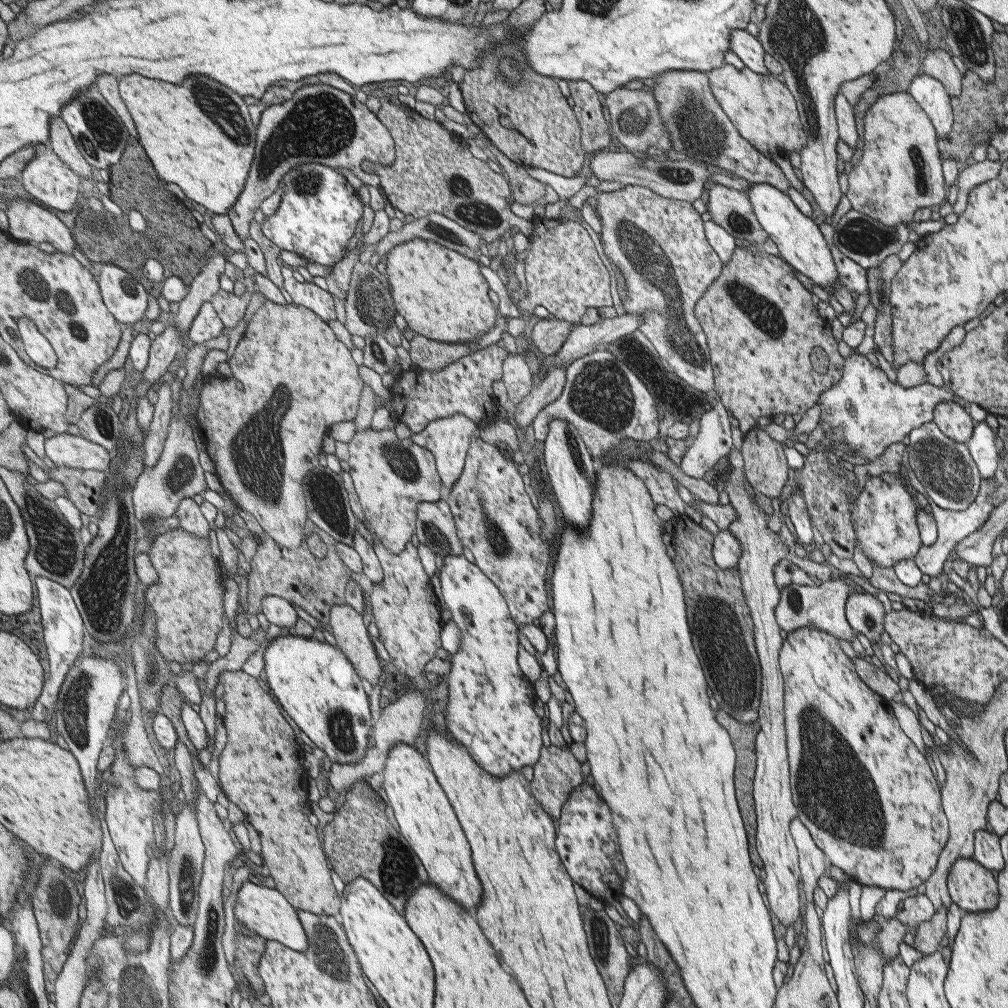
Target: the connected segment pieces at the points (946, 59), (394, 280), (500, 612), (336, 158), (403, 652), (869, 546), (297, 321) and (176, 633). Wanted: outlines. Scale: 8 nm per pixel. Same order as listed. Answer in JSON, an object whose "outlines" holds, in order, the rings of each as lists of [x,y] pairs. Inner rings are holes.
{"outlines":[[[[946,49],[926,51],[921,64],[923,74],[937,80],[950,98],[960,94],[962,76]]],[[[414,238],[393,246],[386,254],[384,263],[394,309],[416,334],[439,343],[469,343],[479,340],[481,334],[487,334],[487,330],[493,326],[495,308],[487,298],[489,288],[485,284],[485,278],[479,274],[477,262],[469,257],[432,240]]],[[[447,556],[441,562],[441,568],[439,570],[439,582],[441,586],[441,598],[443,598],[443,604],[447,606],[447,610],[451,613],[451,621],[455,626],[459,628],[460,647],[455,654],[450,654],[449,662],[451,669],[449,674],[444,676],[448,688],[448,698],[443,702],[443,716],[446,729],[451,732],[453,738],[457,738],[459,744],[465,744],[465,748],[472,755],[472,759],[487,772],[489,775],[505,774],[509,775],[515,771],[520,771],[522,766],[533,766],[536,760],[540,758],[539,750],[541,748],[541,724],[539,724],[539,718],[535,716],[533,712],[533,688],[527,680],[523,680],[523,674],[521,674],[518,662],[515,662],[517,658],[517,649],[519,648],[517,630],[518,627],[512,621],[510,617],[511,613],[508,611],[505,599],[501,596],[498,588],[481,572],[477,566],[467,562],[465,558],[460,556]]],[[[321,84],[305,86],[294,94],[293,99],[267,107],[262,115],[257,138],[256,160],[240,199],[232,206],[228,215],[244,240],[250,236],[250,228],[255,212],[261,208],[278,186],[284,176],[295,167],[305,164],[321,164],[335,168],[347,168],[362,184],[379,186],[375,174],[365,174],[361,162],[379,162],[391,166],[393,162],[393,140],[382,122],[379,122],[361,102],[351,94],[340,89]]],[[[372,536],[372,549],[382,571],[382,581],[372,585],[365,602],[371,606],[372,623],[379,629],[378,639],[388,652],[391,664],[399,674],[411,680],[423,673],[425,664],[435,657],[435,650],[441,648],[439,604],[431,589],[430,577],[419,562],[417,549],[410,542],[401,553],[391,554]]],[[[885,473],[885,476],[867,476],[859,486],[850,491],[850,520],[865,558],[877,567],[893,567],[897,561],[913,560],[921,544],[916,526],[917,510],[930,512],[927,498],[919,494],[900,478],[900,475]]],[[[265,300],[255,312],[227,362],[232,378],[215,378],[205,384],[197,408],[199,429],[204,433],[207,453],[215,464],[215,474],[238,507],[250,512],[277,543],[299,548],[303,540],[307,540],[308,530],[313,528],[301,486],[309,472],[319,466],[323,438],[329,428],[339,422],[352,421],[357,414],[359,392],[363,388],[357,376],[357,364],[353,362],[351,349],[339,341],[322,316],[303,305],[292,302],[281,305],[269,300]],[[277,422],[283,422],[283,434],[277,434]]],[[[183,528],[169,530],[157,536],[149,548],[148,556],[159,573],[159,580],[145,589],[145,599],[157,612],[157,648],[168,662],[199,664],[217,646],[217,638],[225,620],[225,589],[217,572],[217,558],[211,552],[207,538],[195,536]]]]}

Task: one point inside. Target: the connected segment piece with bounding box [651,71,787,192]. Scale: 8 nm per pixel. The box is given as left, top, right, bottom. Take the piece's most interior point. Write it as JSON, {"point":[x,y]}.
{"point":[698,128]}

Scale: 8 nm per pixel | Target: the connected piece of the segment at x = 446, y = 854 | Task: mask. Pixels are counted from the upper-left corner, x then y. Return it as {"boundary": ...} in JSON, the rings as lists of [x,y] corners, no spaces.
{"boundary":[[[403,743],[394,744],[386,754],[382,761],[385,766],[382,771],[382,788],[387,796],[386,804],[391,806],[397,826],[399,826],[399,834],[409,842],[409,848],[413,850],[415,856],[419,856],[423,868],[429,874],[429,880],[441,888],[441,892],[445,892],[445,896],[453,896],[453,900],[457,900],[457,904],[465,904],[465,908],[475,908],[479,904],[481,898],[481,884],[473,872],[471,866],[471,858],[469,858],[469,844],[457,824],[457,818],[443,794],[443,790],[439,788],[431,768],[429,768],[428,760],[425,760],[419,752],[415,752],[415,748],[405,746]]]}

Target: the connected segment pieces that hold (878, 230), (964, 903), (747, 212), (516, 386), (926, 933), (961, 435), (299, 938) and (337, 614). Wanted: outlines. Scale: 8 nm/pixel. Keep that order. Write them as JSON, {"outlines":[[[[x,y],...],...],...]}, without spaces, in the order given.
{"outlines":[[[[850,209],[845,215],[839,218],[839,221],[832,227],[832,243],[839,249],[841,254],[847,256],[866,270],[875,268],[886,256],[896,255],[901,246],[907,242],[909,231],[913,230],[919,237],[939,232],[944,227],[943,218],[938,220],[920,221],[918,223],[911,221],[908,223],[896,224],[895,226],[885,226],[877,220],[872,219],[866,214]]],[[[958,858],[948,870],[948,895],[962,912],[993,910],[997,904],[997,886],[989,869],[973,859]]],[[[713,184],[708,190],[707,217],[733,238],[747,245],[759,245],[766,239],[766,232],[755,218],[752,206],[743,191]]],[[[508,353],[502,362],[501,382],[507,389],[507,398],[509,402],[516,405],[529,391],[533,385],[533,375],[525,360],[519,354]]],[[[946,908],[935,910],[929,920],[920,922],[916,928],[912,947],[921,954],[931,954],[939,949],[939,941],[945,935]]],[[[952,400],[937,403],[932,415],[937,428],[951,440],[964,443],[971,436],[973,424],[968,411]]],[[[245,880],[243,888],[239,888],[239,894],[233,896],[233,911],[237,924],[244,924],[268,941],[276,940],[299,952],[305,952],[310,947],[308,933],[301,922],[299,910],[292,905],[284,893],[276,888],[268,888]]],[[[347,602],[344,605],[336,604],[328,624],[337,646],[352,661],[355,672],[367,683],[375,685],[381,674],[381,666],[363,624],[363,616]]]]}

